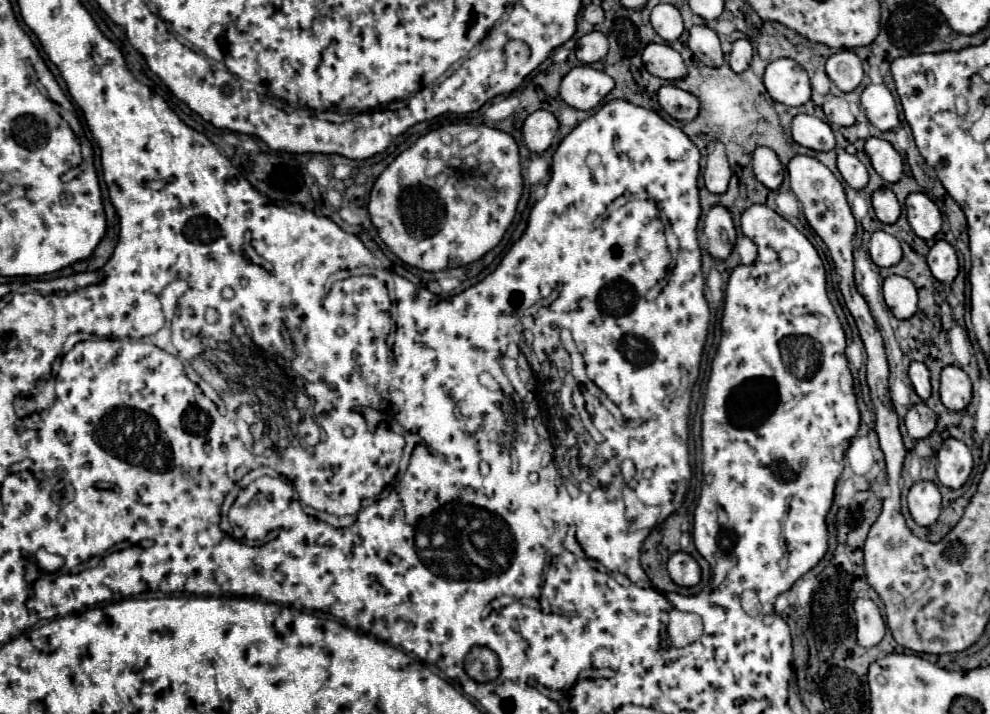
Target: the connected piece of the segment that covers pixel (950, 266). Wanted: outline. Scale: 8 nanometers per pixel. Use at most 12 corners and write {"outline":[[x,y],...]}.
{"outline":[[937,240],[927,254],[933,276],[951,284],[959,272],[955,250]]}

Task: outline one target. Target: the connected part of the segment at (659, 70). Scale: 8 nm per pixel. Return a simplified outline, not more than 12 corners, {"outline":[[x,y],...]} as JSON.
{"outline":[[647,44],[643,64],[663,80],[687,74],[681,54],[669,44]]}

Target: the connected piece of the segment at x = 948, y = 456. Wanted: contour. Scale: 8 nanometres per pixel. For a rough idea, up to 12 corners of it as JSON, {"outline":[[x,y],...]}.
{"outline":[[947,438],[937,452],[943,486],[961,488],[971,474],[969,448]]}

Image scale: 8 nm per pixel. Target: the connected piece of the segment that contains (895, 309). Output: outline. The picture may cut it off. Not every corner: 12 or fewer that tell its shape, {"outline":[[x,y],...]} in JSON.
{"outline":[[905,276],[883,282],[883,298],[895,318],[911,318],[917,290]]}

